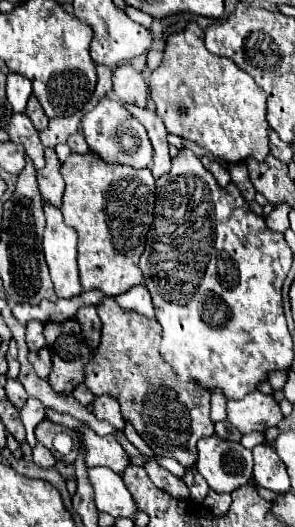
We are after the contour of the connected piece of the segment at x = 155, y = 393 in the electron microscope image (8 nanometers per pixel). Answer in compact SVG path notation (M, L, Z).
M104 298L98 306L98 316L102 320L102 340L96 354L84 366L84 384L94 392L94 396L112 396L120 402L122 416L136 428L144 442L158 454L178 460L182 466L190 468L194 464L196 442L202 436L214 434L214 422L210 420L210 394L198 390L194 382L182 382L170 366L166 366L160 356L160 330L154 318L146 318L134 310L122 310L114 298Z

